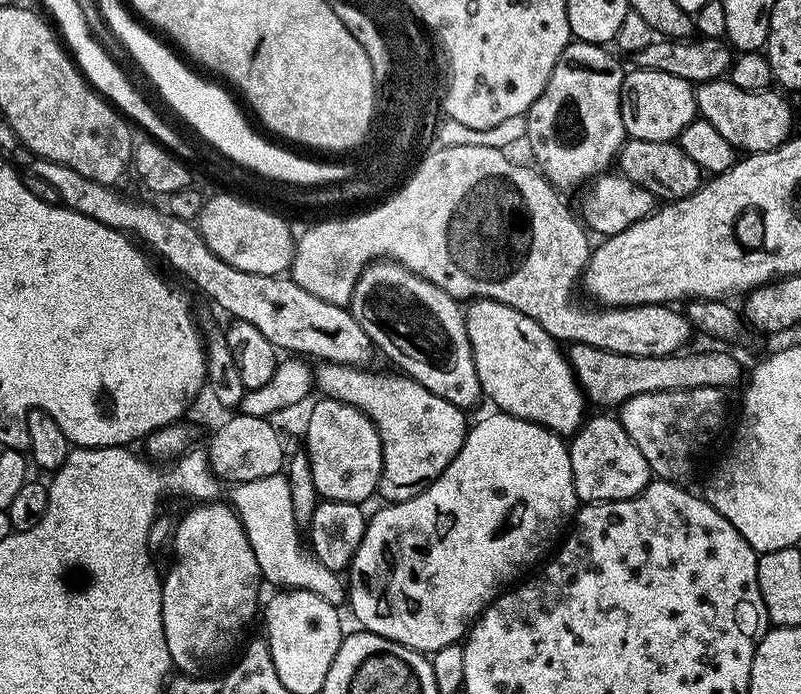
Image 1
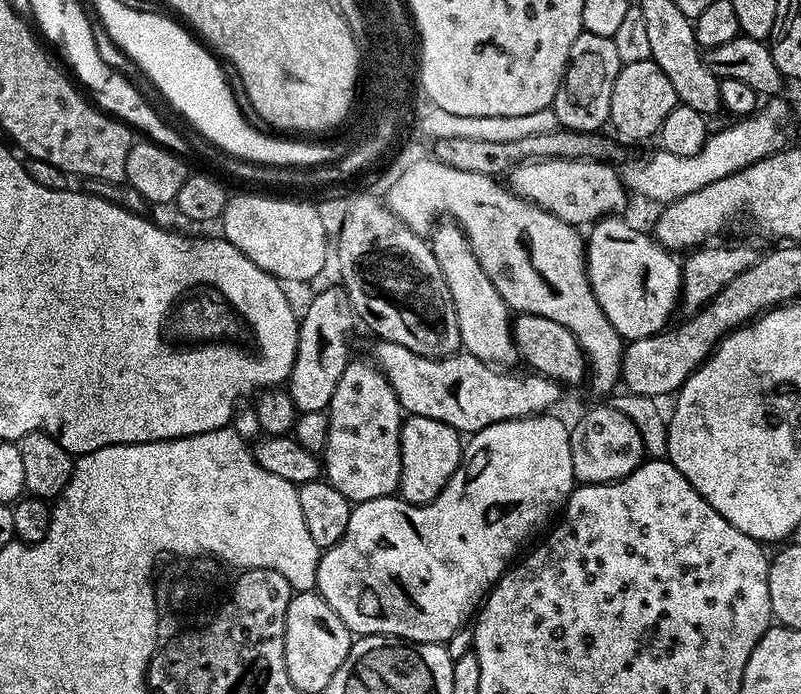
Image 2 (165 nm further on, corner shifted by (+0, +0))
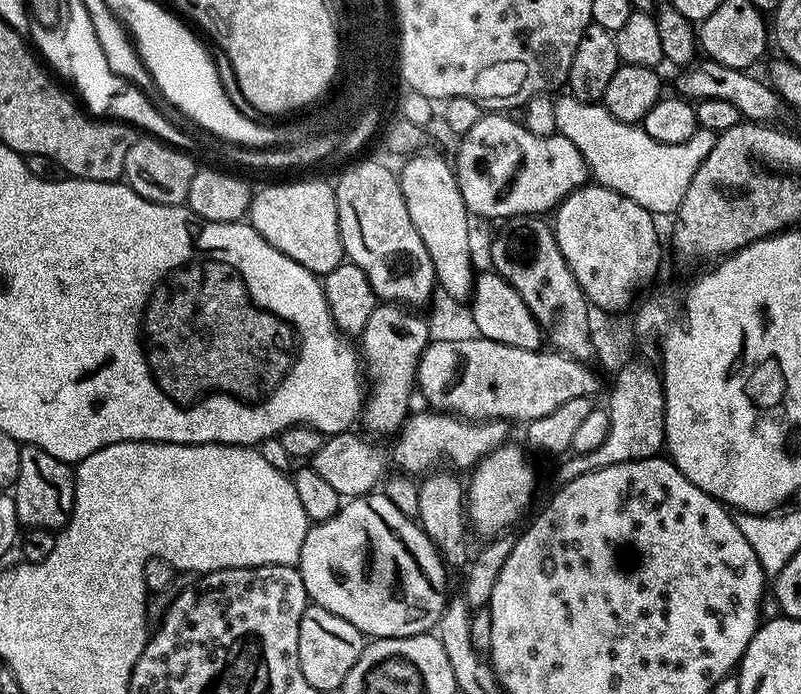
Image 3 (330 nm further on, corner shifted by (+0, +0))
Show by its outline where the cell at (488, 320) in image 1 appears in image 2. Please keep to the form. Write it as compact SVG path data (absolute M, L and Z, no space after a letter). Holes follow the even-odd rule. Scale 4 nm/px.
M440 222L431 229L432 253L442 270L446 290L454 302L458 318L458 334L463 351L493 366L512 366L517 363L516 344L512 340L512 321L508 303L494 290L494 282L486 278L482 266L474 258L464 231L455 222Z

